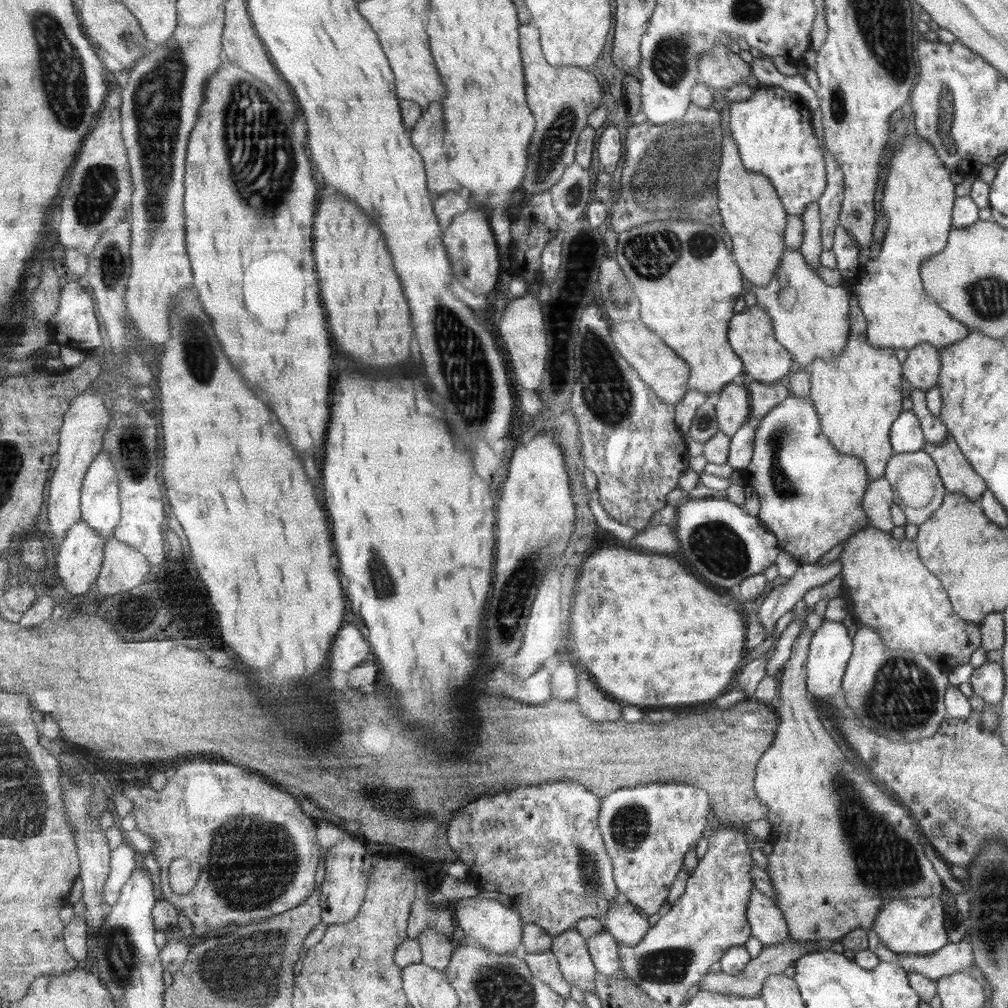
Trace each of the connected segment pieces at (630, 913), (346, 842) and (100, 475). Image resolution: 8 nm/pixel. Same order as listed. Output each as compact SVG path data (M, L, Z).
M613 904L609 908L609 914L600 918L607 932L610 932L615 940L623 945L639 944L649 929L651 924L643 912L632 904Z
M343 834L343 839L329 848L325 856L326 871L321 876L322 891L321 909L322 920L327 925L344 923L355 920L365 903L365 896L369 880L372 876L375 860L371 860L371 854L367 852L359 840L355 840L351 834Z
M102 451L87 471L82 488L82 518L88 522L105 540L114 537L117 525L122 519L120 480L113 459L107 451Z

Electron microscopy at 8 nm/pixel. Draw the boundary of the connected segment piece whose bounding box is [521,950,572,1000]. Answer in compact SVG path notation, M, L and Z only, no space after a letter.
M552 950L533 954L522 951L521 955L528 962L533 976L554 988L565 1000L572 996L572 984L565 980L557 955Z

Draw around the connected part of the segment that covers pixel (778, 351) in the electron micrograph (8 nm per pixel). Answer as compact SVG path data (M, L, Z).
M757 303L745 307L730 319L727 337L732 351L744 362L745 373L751 376L753 381L771 385L778 383L781 378L789 374L792 362L791 356L775 340L771 321L766 315L765 309L759 307Z

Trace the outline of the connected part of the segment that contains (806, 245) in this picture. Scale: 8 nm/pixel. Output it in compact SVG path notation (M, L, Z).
M812 200L804 208L800 219L802 220L802 241L798 251L809 268L816 273L817 267L820 265L819 254L821 254L820 220L816 200Z

